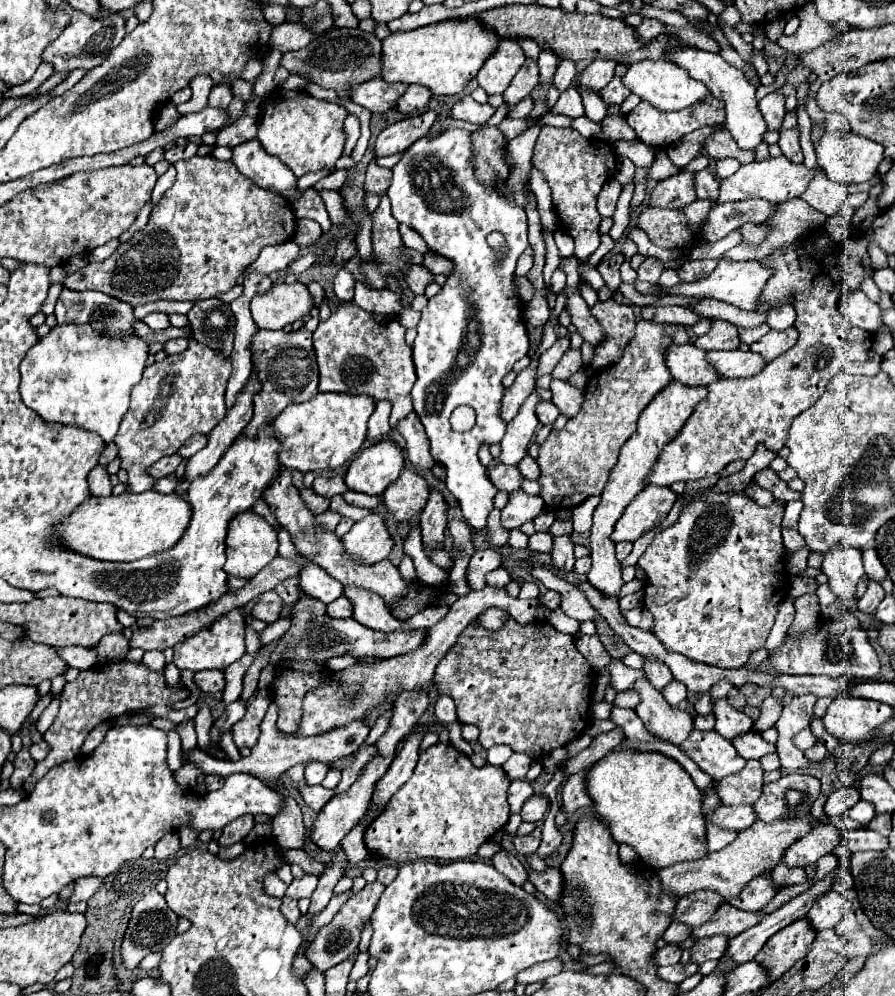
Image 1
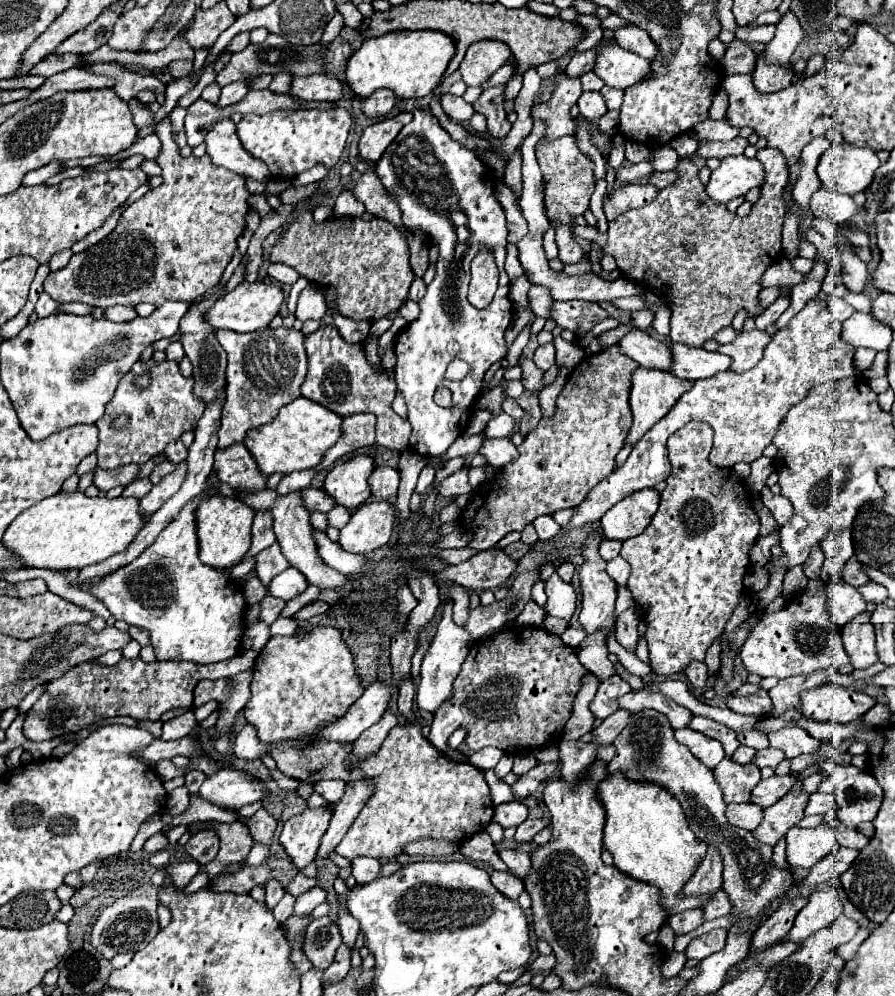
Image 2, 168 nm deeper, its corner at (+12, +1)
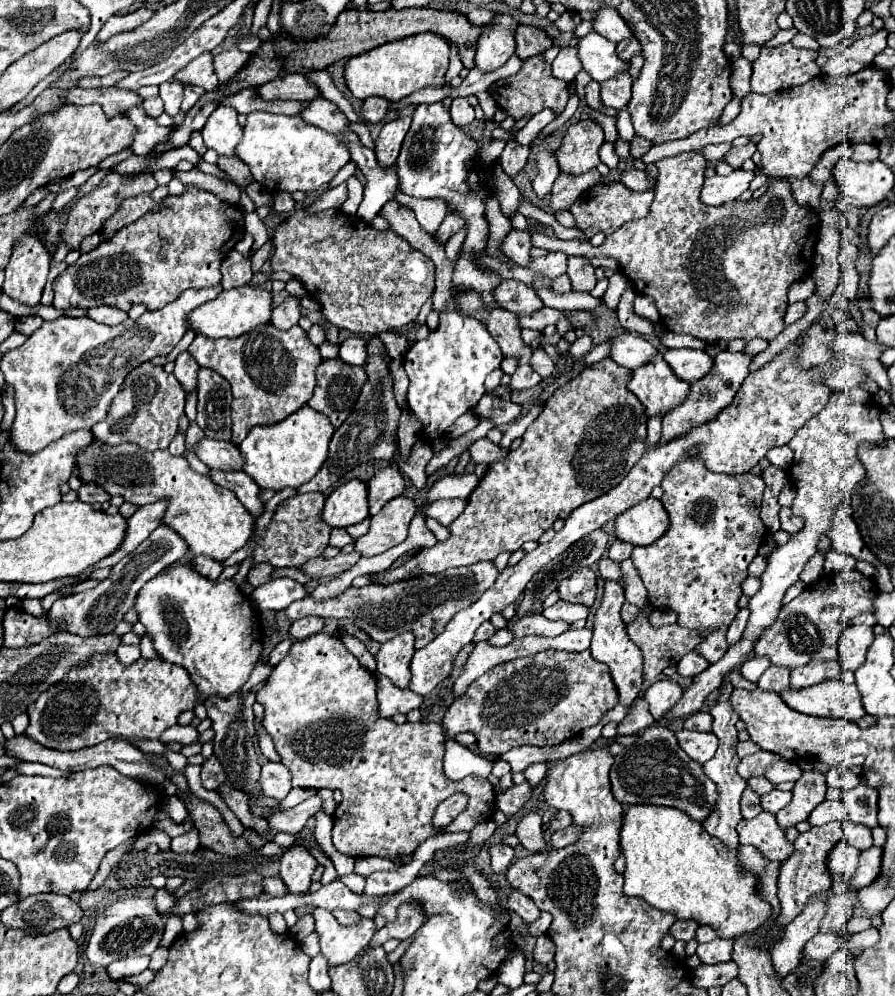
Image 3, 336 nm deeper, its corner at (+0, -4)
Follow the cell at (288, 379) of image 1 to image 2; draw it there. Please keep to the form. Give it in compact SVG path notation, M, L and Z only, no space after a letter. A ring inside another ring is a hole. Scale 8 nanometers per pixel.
M268 326L246 334L218 330L216 336L228 354L226 404L218 430L218 448L228 448L232 444L242 444L252 428L268 424L282 406L300 396L300 386L306 376L306 352L302 346L304 334L284 326L276 330Z

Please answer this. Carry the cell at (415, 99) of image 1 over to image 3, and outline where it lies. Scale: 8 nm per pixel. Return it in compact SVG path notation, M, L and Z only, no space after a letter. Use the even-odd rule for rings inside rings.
M368 97L362 101L362 107L360 107L360 115L364 121L368 123L380 123L386 113L388 113L388 99L382 99L382 97Z

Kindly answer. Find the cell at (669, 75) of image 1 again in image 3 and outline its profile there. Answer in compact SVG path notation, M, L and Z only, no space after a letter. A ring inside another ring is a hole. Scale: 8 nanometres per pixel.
M590 33L578 39L576 49L582 69L598 83L614 77L620 71L628 71L630 67L630 63L618 59L616 43L608 41L606 37L600 37L598 33Z

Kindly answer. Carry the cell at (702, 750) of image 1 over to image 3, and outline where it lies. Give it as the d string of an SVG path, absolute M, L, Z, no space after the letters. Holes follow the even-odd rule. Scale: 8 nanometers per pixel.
M680 729L674 735L676 735L678 745L696 763L706 763L708 759L714 757L714 753L718 749L718 737L714 733L700 733L700 731Z

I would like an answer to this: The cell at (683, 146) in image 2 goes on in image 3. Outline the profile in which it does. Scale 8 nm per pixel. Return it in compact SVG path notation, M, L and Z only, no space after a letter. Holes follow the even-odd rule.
M722 143L722 145L706 145L706 147L700 149L700 153L702 153L708 161L720 161L730 149L732 149L730 143Z

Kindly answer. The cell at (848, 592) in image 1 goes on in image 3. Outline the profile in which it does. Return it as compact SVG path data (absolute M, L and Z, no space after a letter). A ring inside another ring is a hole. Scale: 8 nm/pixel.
M862 613L854 619L856 625L848 625L842 635L840 635L840 647L838 647L838 655L840 655L840 665L842 669L854 673L860 663L864 663L864 655L868 653L868 645L872 645L874 641L874 631L872 627L876 625L876 619L872 613Z

